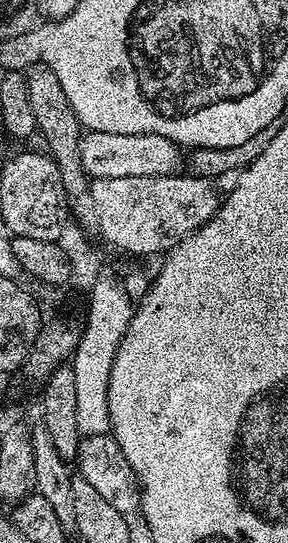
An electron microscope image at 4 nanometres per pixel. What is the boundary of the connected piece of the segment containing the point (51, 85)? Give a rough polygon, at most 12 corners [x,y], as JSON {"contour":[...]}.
{"contour":[[25,73],[38,136],[64,194],[82,198],[81,126],[57,75]]}

